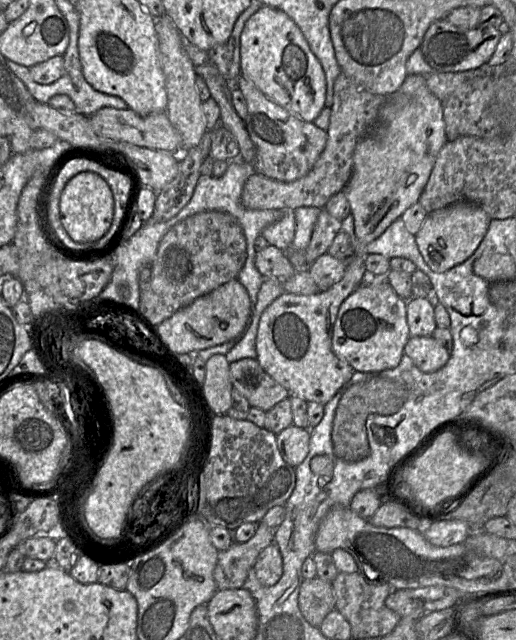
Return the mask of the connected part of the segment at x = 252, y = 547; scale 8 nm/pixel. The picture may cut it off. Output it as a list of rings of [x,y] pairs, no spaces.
[[[260,521],[255,535],[245,543],[233,542],[224,551],[218,551],[218,560],[214,569],[214,579],[218,590],[242,588],[249,571],[254,567],[260,552],[274,542],[275,529]]]

